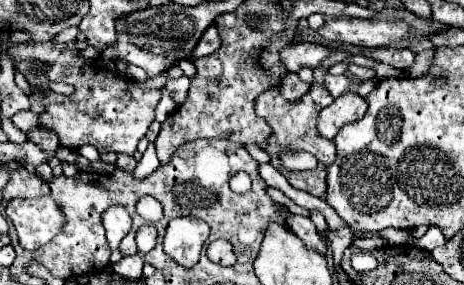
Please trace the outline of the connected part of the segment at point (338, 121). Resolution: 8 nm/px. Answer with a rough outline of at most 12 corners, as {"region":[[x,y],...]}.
{"region":[[346,92],[318,116],[318,132],[334,138],[350,122],[364,118],[366,100]]}

